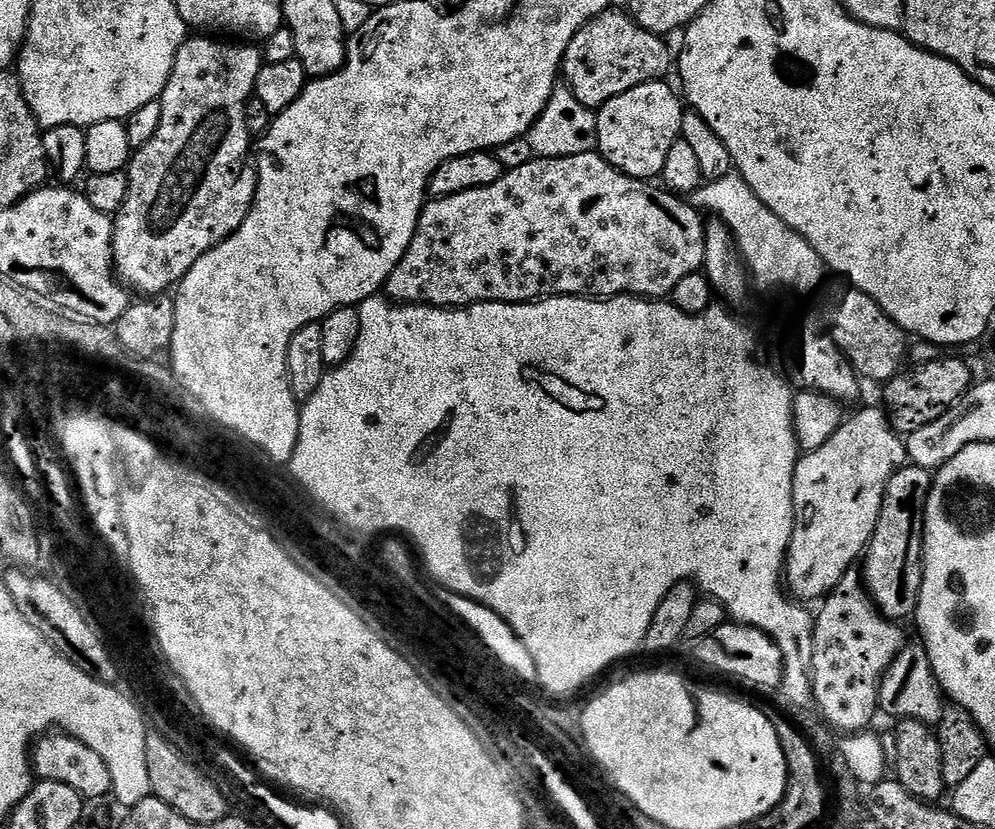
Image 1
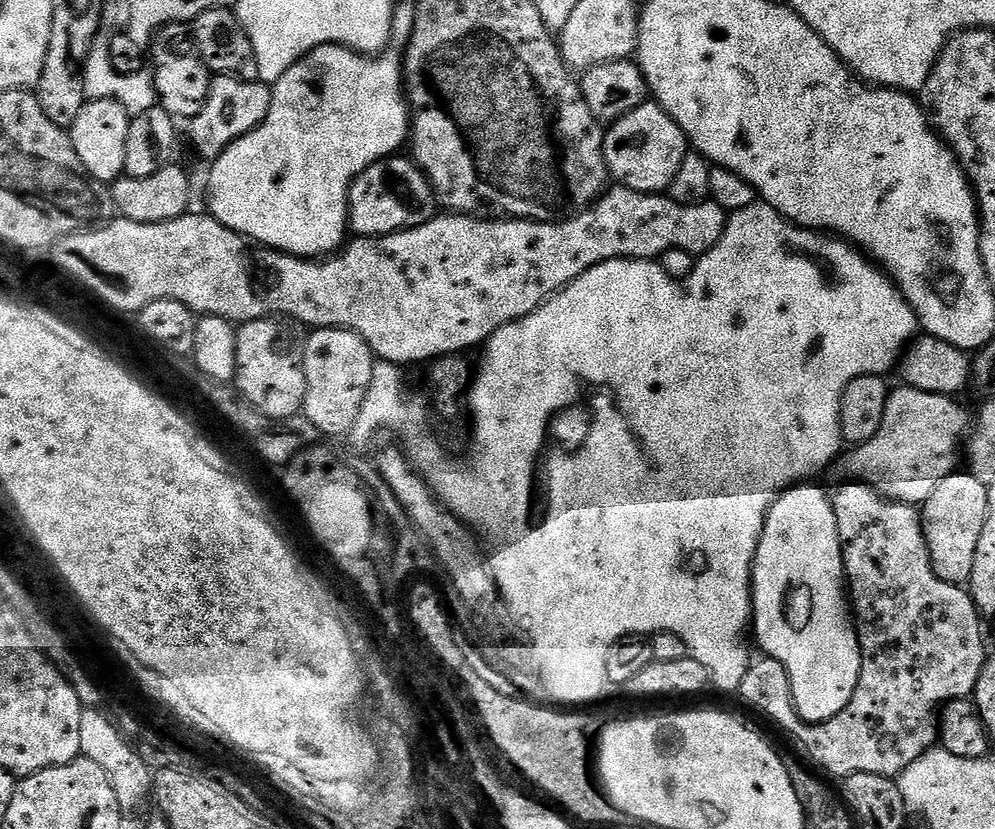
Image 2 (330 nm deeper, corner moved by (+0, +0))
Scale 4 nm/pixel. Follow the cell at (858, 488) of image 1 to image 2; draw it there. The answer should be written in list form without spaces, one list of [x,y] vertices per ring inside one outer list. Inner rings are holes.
[[[899,387],[889,391],[886,415],[878,434],[870,442],[845,451],[838,468],[848,475],[849,481],[868,484],[886,498],[922,506],[934,494],[938,482],[957,471],[956,459],[962,456],[962,441],[970,428],[970,416],[951,396]]]

